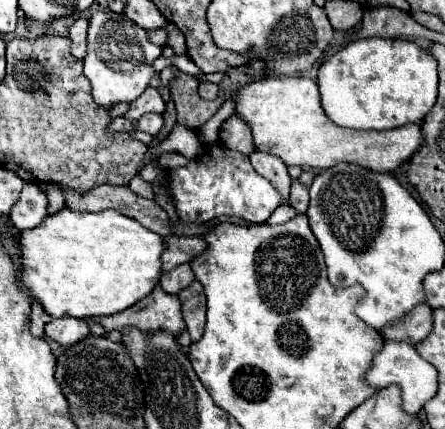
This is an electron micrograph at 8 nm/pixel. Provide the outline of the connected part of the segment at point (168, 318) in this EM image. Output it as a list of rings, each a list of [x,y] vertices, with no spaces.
[[[155,287],[149,297],[141,299],[131,309],[125,309],[121,313],[115,313],[109,317],[97,317],[95,321],[99,325],[103,325],[103,329],[109,335],[123,333],[123,329],[127,329],[127,327],[135,327],[143,333],[167,331],[175,337],[179,337],[185,331],[179,297],[169,295],[169,293],[161,291],[159,287]]]

